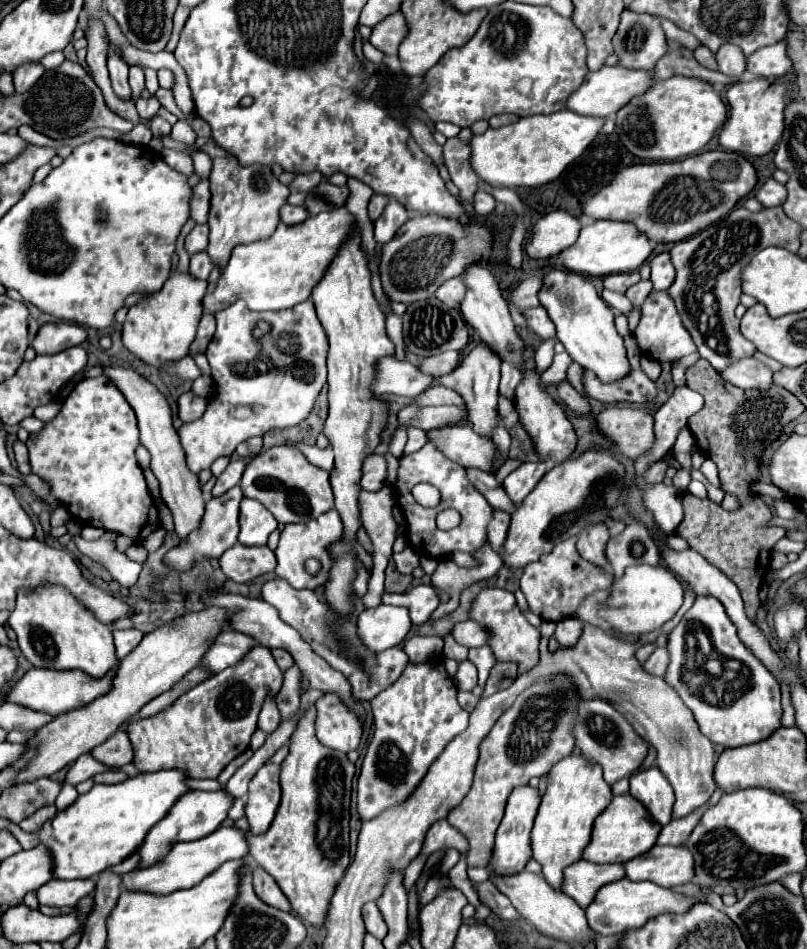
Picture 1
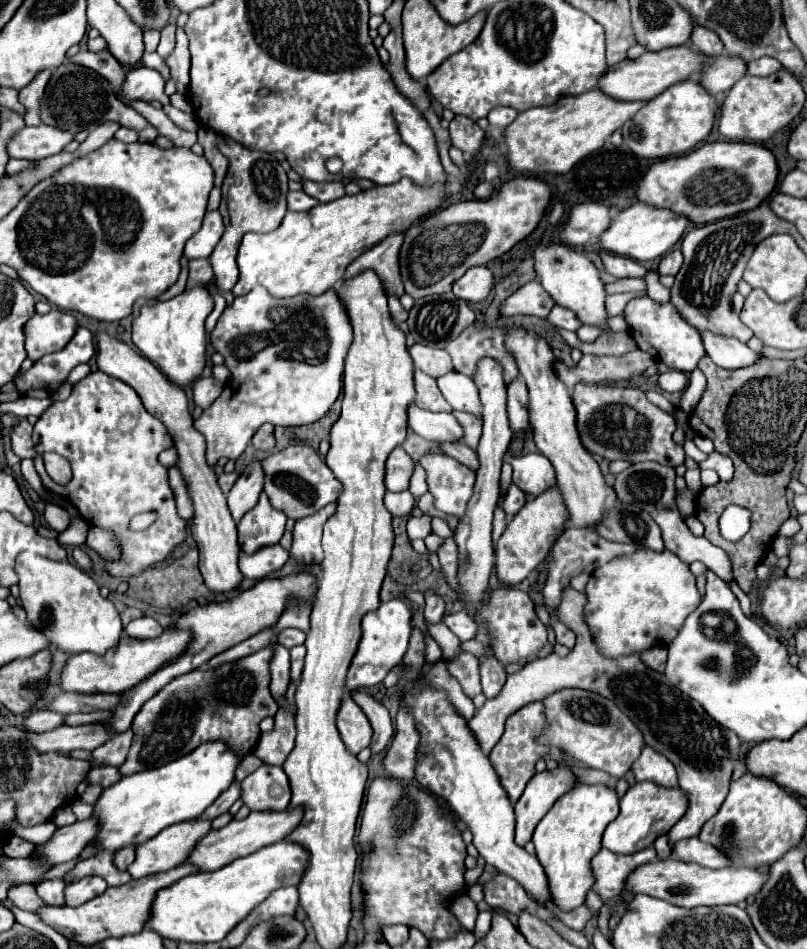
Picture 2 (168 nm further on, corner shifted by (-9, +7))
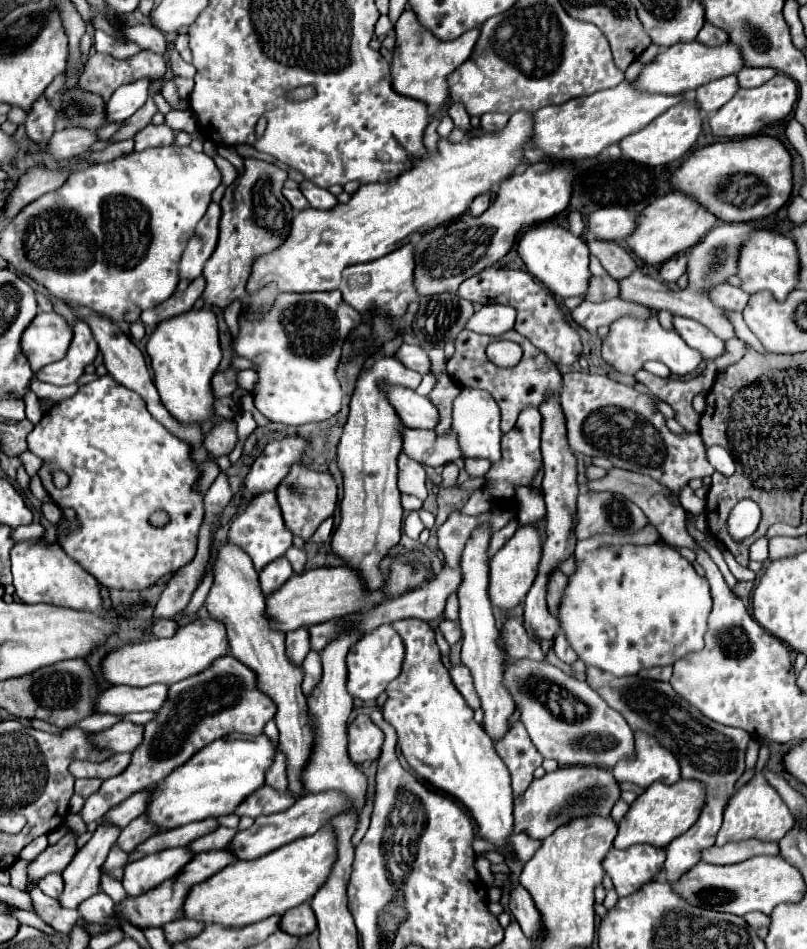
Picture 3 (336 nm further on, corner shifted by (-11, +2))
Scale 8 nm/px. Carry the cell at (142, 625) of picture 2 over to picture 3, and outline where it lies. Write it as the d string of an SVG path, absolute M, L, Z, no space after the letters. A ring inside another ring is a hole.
M160 619L152 625L152 635L154 637L172 637L176 631L176 623L170 619Z

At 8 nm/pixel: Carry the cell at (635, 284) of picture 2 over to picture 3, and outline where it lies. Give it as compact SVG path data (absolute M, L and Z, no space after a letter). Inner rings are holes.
M592 277L590 279L590 297L588 301L608 301L608 299L614 299L614 297L620 297L620 285L618 281L614 281L612 277Z

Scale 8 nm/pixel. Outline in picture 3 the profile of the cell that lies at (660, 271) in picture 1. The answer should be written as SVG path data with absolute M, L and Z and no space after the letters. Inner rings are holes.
M684 253L674 255L666 263L662 263L662 267L660 267L660 277L666 283L668 281L678 281L684 273L686 273L686 255Z

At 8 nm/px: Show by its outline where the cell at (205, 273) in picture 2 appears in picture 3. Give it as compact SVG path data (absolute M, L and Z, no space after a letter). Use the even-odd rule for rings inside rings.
M204 277L194 279L186 291L174 293L170 299L166 299L164 303L160 303L158 307L154 307L150 311L144 311L140 315L140 321L152 329L152 325L158 325L164 319L170 319L174 315L180 315L180 313L192 309L192 305L204 293L204 287L206 287L206 279Z

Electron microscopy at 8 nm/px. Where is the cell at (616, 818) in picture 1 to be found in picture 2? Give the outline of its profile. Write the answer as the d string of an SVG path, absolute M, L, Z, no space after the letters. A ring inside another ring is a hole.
M638 782L620 800L620 814L614 822L608 824L602 836L602 846L620 854L640 852L652 846L658 836L666 834L668 828L672 828L684 816L686 810L688 810L688 796L680 788L664 788L652 782Z

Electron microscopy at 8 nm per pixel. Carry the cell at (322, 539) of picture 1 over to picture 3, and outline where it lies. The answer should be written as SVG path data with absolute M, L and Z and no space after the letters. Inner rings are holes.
M328 517L328 519L316 529L316 533L310 537L310 541L312 541L312 543L326 543L326 541L330 541L332 529L334 529L334 517Z

